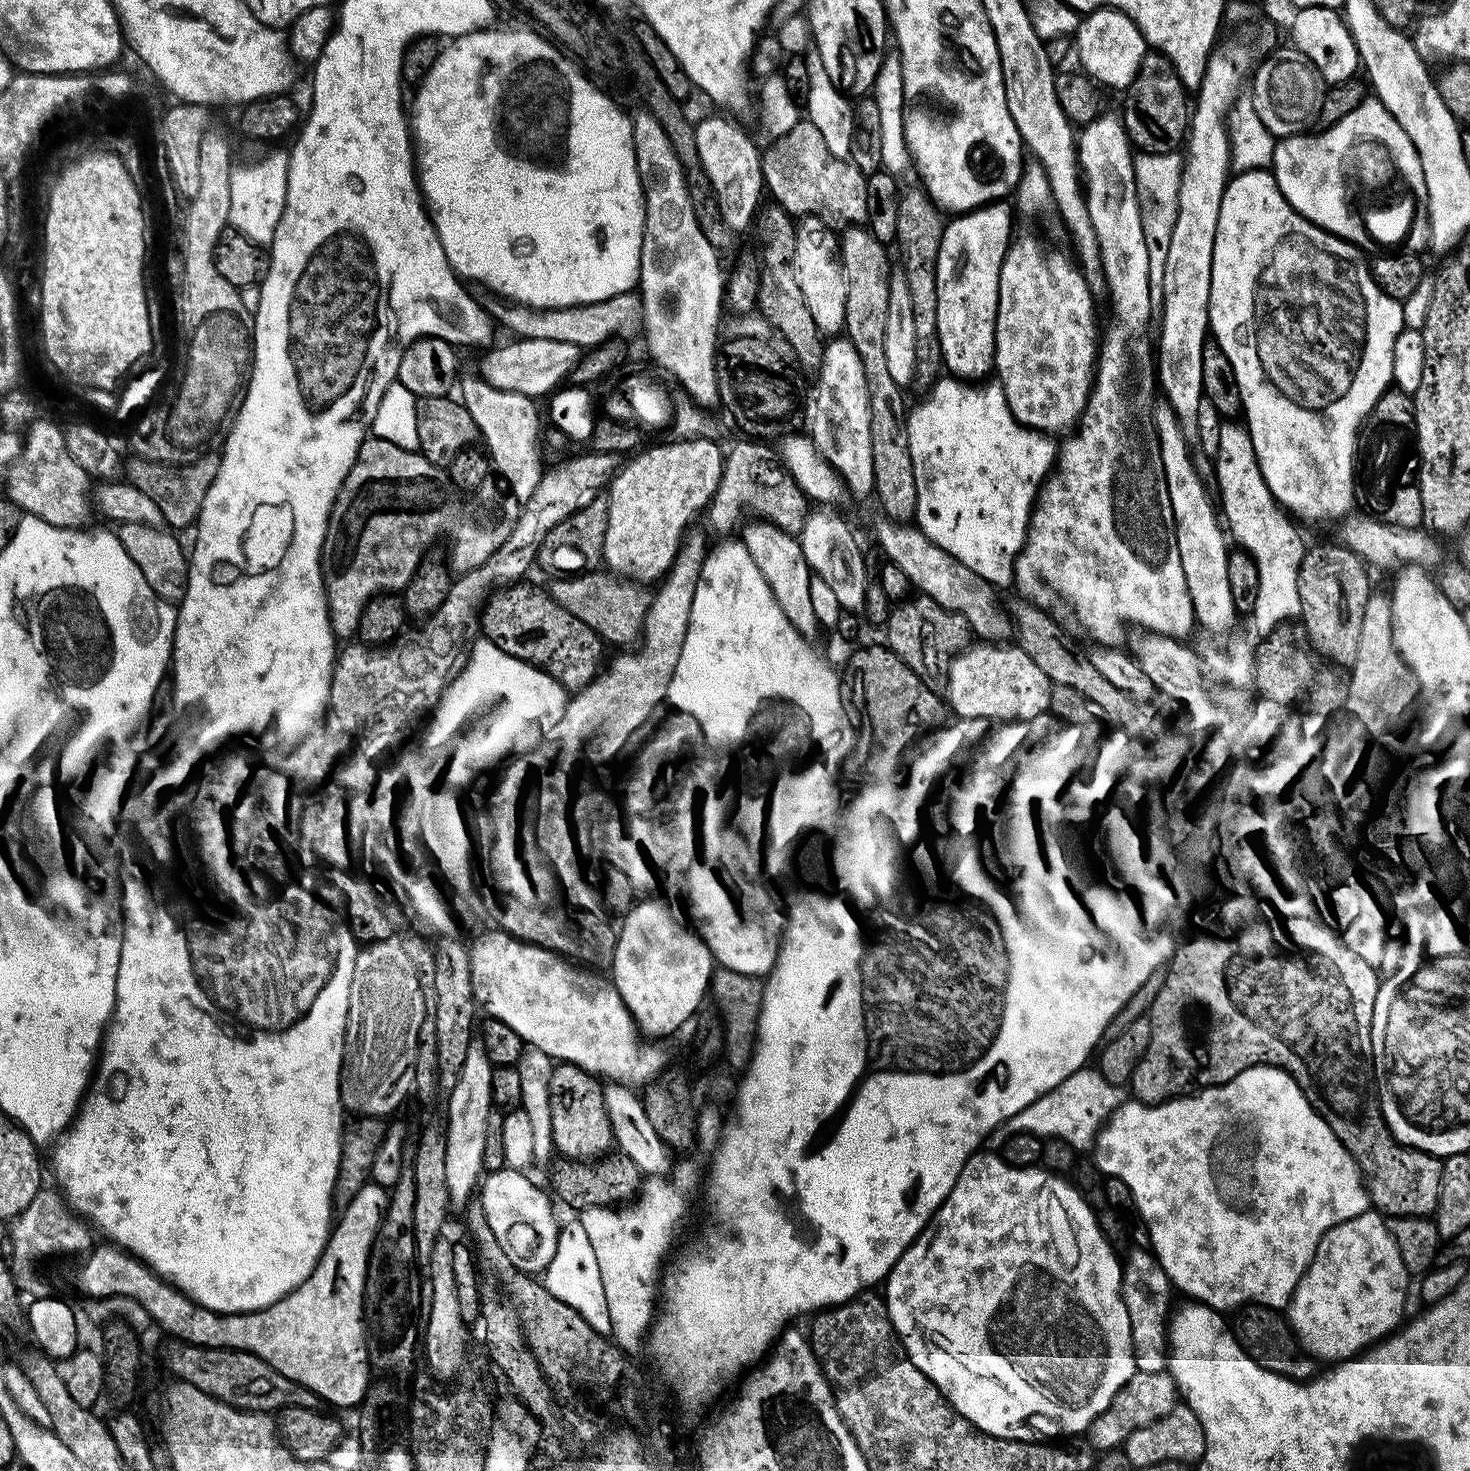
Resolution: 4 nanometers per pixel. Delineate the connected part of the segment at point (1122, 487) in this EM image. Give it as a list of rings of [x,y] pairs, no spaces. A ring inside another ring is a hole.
[[[1102,116],[1092,121],[1081,133],[1077,141],[1077,161],[1084,177],[1085,200],[1090,214],[1091,226],[1094,227],[1095,237],[1098,238],[1099,258],[1104,267],[1104,282],[1106,296],[1112,299],[1112,321],[1108,329],[1103,329],[1102,339],[1098,344],[1098,355],[1095,362],[1095,379],[1092,391],[1088,394],[1088,403],[1084,405],[1078,421],[1078,427],[1071,433],[1065,444],[1061,443],[1058,455],[1055,459],[1054,471],[1044,480],[1042,487],[1035,499],[1035,507],[1029,518],[1028,532],[1024,546],[1017,553],[1015,563],[1014,584],[1020,587],[1025,597],[1032,598],[1040,588],[1040,580],[1045,580],[1060,596],[1068,596],[1068,604],[1076,611],[1080,624],[1093,636],[1100,646],[1111,645],[1115,638],[1123,637],[1126,626],[1136,625],[1158,635],[1166,635],[1175,638],[1186,638],[1194,629],[1194,617],[1191,606],[1190,594],[1187,592],[1186,577],[1182,570],[1182,561],[1179,558],[1178,542],[1176,541],[1176,515],[1172,509],[1172,499],[1168,489],[1168,479],[1164,473],[1164,463],[1160,453],[1160,438],[1157,425],[1152,425],[1152,392],[1148,389],[1148,380],[1144,375],[1148,368],[1142,361],[1148,356],[1148,340],[1144,337],[1144,331],[1148,328],[1148,315],[1152,312],[1152,291],[1154,285],[1147,281],[1149,273],[1149,259],[1147,257],[1146,242],[1141,226],[1140,205],[1134,178],[1134,154],[1131,141],[1123,123],[1116,117]]]

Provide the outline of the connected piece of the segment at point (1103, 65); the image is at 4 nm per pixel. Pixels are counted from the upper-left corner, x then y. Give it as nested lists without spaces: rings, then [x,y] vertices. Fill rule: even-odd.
[[[1099,7],[1087,13],[1086,19],[1079,27],[1074,44],[1077,49],[1080,47],[1079,67],[1093,81],[1101,80],[1112,88],[1120,88],[1119,90],[1127,89],[1146,51],[1145,38],[1134,21],[1123,12],[1111,7]]]

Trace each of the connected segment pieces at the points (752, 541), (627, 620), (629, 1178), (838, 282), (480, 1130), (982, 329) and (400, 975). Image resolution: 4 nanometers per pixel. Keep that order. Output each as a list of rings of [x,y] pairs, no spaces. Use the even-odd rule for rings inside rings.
[[[756,518],[753,521],[753,524],[748,524],[744,528],[742,543],[745,546],[745,550],[749,552],[750,558],[753,559],[754,566],[758,566],[762,578],[766,578],[766,582],[778,602],[778,606],[782,606],[788,621],[799,630],[801,636],[812,638],[812,635],[818,632],[818,625],[814,618],[814,605],[810,603],[810,582],[812,581],[813,573],[808,567],[808,562],[804,557],[803,547],[800,545],[799,539],[793,533],[784,532],[777,524],[769,524],[763,518]]]
[[[606,570],[585,571],[568,579],[556,580],[548,586],[549,595],[563,609],[594,629],[609,645],[612,643],[618,645],[618,648],[628,648],[641,639],[645,616],[652,605],[654,594],[651,589],[626,581]]]
[[[614,1150],[602,1157],[591,1160],[560,1161],[554,1168],[551,1191],[573,1211],[579,1212],[588,1207],[614,1206],[629,1201],[641,1188],[642,1173],[633,1159],[626,1153]]]
[[[804,218],[796,224],[796,245],[794,246],[794,270],[798,278],[798,286],[802,286],[802,298],[806,298],[806,309],[810,310],[812,320],[819,333],[824,336],[834,336],[845,327],[846,310],[846,278],[838,255],[838,236],[827,223],[816,218]]]
[[[472,1042],[458,1082],[448,1093],[446,1126],[444,1125],[447,1140],[445,1171],[448,1203],[452,1206],[467,1205],[478,1188],[492,1104],[492,1072],[493,1065],[486,1058],[483,1046],[478,1042]]]
[[[993,202],[984,205],[983,208],[978,208],[974,212],[965,212],[957,215],[955,218],[949,219],[944,226],[942,234],[942,242],[938,250],[938,258],[936,259],[936,289],[938,290],[938,310],[936,314],[936,332],[940,342],[940,355],[942,364],[945,369],[948,368],[953,377],[959,378],[965,382],[976,382],[979,376],[984,376],[987,372],[993,371],[995,362],[995,326],[996,326],[996,311],[998,310],[999,302],[999,272],[1002,270],[1004,256],[1008,252],[1010,241],[1013,239],[1014,231],[1012,232],[1012,214],[1013,209],[1007,208],[1007,203]]]
[[[396,938],[380,940],[361,947],[354,962],[354,978],[350,978],[344,1061],[340,1067],[340,1102],[357,1117],[391,1117],[391,1112],[414,1092],[423,996],[412,954],[398,941]]]

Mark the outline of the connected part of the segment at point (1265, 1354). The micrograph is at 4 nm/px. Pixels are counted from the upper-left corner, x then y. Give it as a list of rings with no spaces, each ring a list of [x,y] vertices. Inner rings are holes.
[[[1303,1277],[1296,1279],[1292,1288],[1289,1288],[1288,1296],[1281,1301],[1280,1308],[1270,1308],[1264,1304],[1256,1306],[1258,1304],[1256,1299],[1254,1299],[1254,1312],[1250,1312],[1250,1316],[1246,1316],[1246,1308],[1240,1314],[1238,1302],[1228,1304],[1224,1308],[1225,1317],[1230,1321],[1236,1340],[1242,1342],[1239,1346],[1240,1356],[1248,1360],[1248,1363],[1253,1364],[1253,1367],[1260,1369],[1261,1372],[1267,1372],[1269,1376],[1276,1376],[1279,1380],[1287,1380],[1288,1383],[1296,1384],[1297,1387],[1307,1387],[1308,1384],[1324,1380],[1324,1377],[1339,1371],[1345,1364],[1352,1364],[1371,1357],[1373,1352],[1377,1352],[1377,1349],[1388,1344],[1389,1340],[1395,1340],[1395,1335],[1400,1328],[1393,1325],[1386,1332],[1381,1332],[1379,1336],[1374,1336],[1367,1343],[1360,1344],[1355,1351],[1349,1352],[1345,1356],[1322,1356],[1319,1352],[1307,1349],[1307,1345],[1302,1341],[1300,1333],[1296,1330],[1295,1321],[1291,1320],[1290,1315],[1291,1305],[1294,1303],[1296,1292],[1299,1292],[1299,1285],[1302,1283]],[[1246,1322],[1250,1322],[1250,1336],[1247,1337]]]

